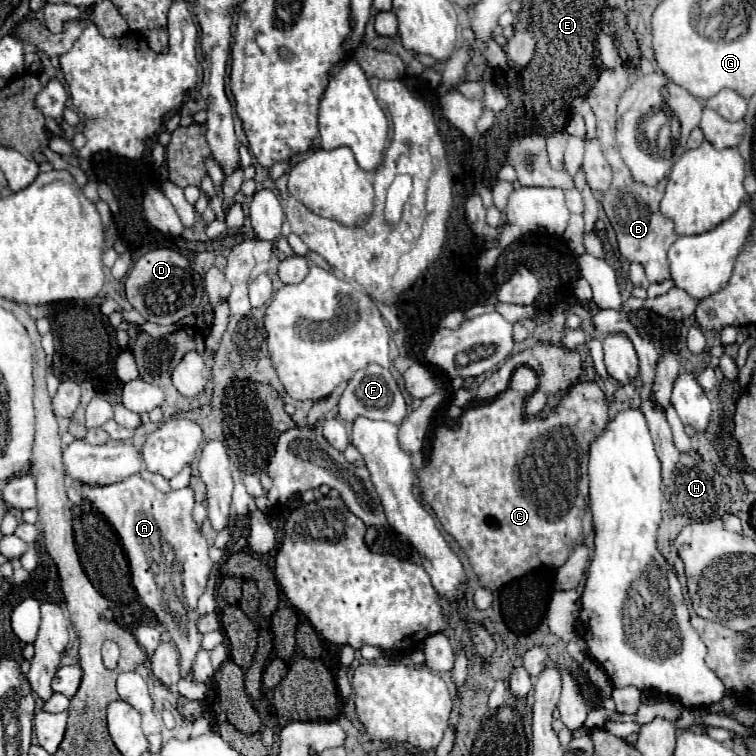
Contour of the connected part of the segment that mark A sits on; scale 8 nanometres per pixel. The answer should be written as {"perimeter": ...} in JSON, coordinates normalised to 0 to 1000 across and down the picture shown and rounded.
{"perimeter":[[[185,628],[146,642],[103,642],[101,647],[153,700],[169,737],[175,776],[180,779],[183,792],[225,837],[238,864],[238,893],[251,896],[267,851],[259,798],[272,779],[283,747],[275,737],[275,718],[254,689],[257,649],[243,644],[228,652],[214,652]]]}

